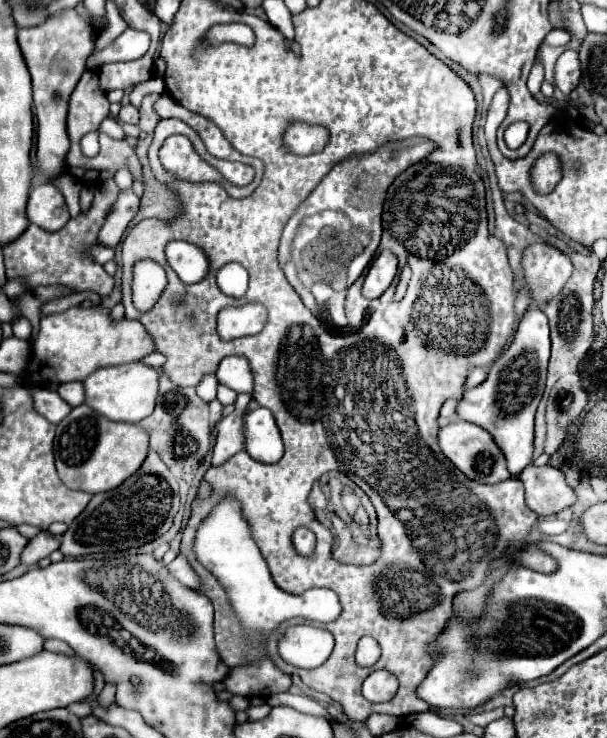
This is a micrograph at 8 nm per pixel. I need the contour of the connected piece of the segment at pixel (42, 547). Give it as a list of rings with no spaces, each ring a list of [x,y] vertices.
[[[47,531],[35,535],[27,547],[23,549],[23,555],[21,555],[21,563],[23,565],[35,565],[39,563],[39,559],[43,557],[49,557],[61,543],[61,537],[59,535],[49,535]]]

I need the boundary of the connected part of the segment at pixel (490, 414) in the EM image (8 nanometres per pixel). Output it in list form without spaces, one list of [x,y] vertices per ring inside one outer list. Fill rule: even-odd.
[[[527,309],[519,321],[511,345],[491,365],[487,379],[471,391],[465,391],[457,403],[457,419],[483,427],[495,439],[507,459],[511,475],[519,475],[533,457],[533,419],[545,389],[549,361],[549,325],[539,309]]]

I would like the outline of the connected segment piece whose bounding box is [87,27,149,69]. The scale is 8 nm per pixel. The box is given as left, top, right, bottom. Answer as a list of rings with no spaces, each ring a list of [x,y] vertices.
[[[127,27],[111,45],[101,51],[95,51],[87,59],[87,69],[101,67],[113,61],[131,61],[145,55],[149,49],[149,35],[137,29]]]

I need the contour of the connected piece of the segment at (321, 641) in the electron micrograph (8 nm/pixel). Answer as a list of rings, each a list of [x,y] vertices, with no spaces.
[[[309,625],[289,627],[279,641],[279,655],[297,667],[315,669],[323,665],[333,651],[333,635],[327,629]]]

